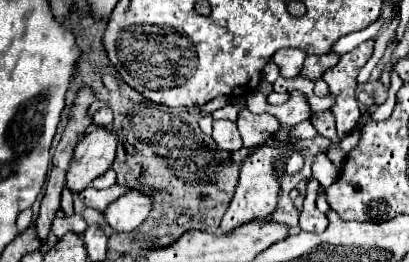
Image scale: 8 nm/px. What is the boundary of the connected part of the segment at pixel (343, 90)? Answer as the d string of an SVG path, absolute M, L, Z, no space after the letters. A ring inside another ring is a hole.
M372 40L362 42L352 52L340 56L340 62L334 68L326 70L322 76L330 88L330 94L336 98L330 112L336 118L338 136L350 134L360 118L360 104L356 98L356 86L358 86L356 76L358 76L358 70L372 56L372 46L374 46Z

